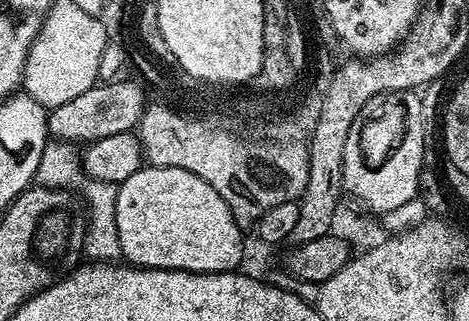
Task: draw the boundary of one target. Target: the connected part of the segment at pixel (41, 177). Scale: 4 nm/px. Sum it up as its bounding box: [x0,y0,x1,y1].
[35,140,120,263]

